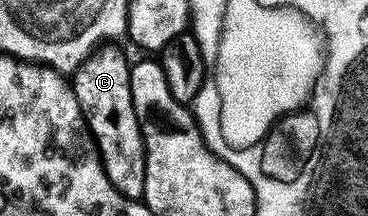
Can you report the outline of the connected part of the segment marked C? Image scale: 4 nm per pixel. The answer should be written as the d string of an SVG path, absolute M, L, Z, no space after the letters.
M105 43L94 48L89 58L82 61L77 72L72 74L71 84L81 115L101 155L107 179L124 197L141 199L145 196L145 140L141 138L141 128L131 99L131 61L125 58L123 50L115 46Z

